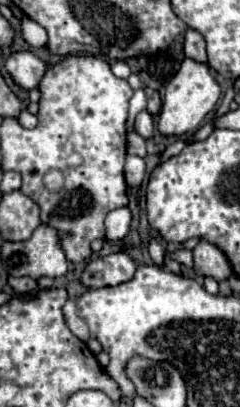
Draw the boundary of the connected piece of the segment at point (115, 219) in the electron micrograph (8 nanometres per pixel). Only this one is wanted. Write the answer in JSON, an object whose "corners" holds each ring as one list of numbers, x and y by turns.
{"corners":[[119,208,109,212,105,218,105,238,107,240,124,238,129,232,129,224,131,224,129,208]]}

